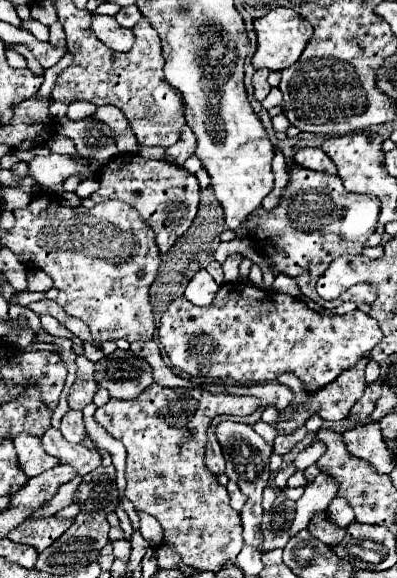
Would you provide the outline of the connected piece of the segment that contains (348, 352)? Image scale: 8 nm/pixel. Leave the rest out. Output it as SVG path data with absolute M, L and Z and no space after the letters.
M223 284L213 306L205 308L177 298L159 326L159 340L171 364L189 376L265 384L283 372L291 372L303 382L307 394L315 394L343 370L355 366L381 338L377 322L359 310L343 316L321 316L307 308L301 298L279 296L245 284Z

